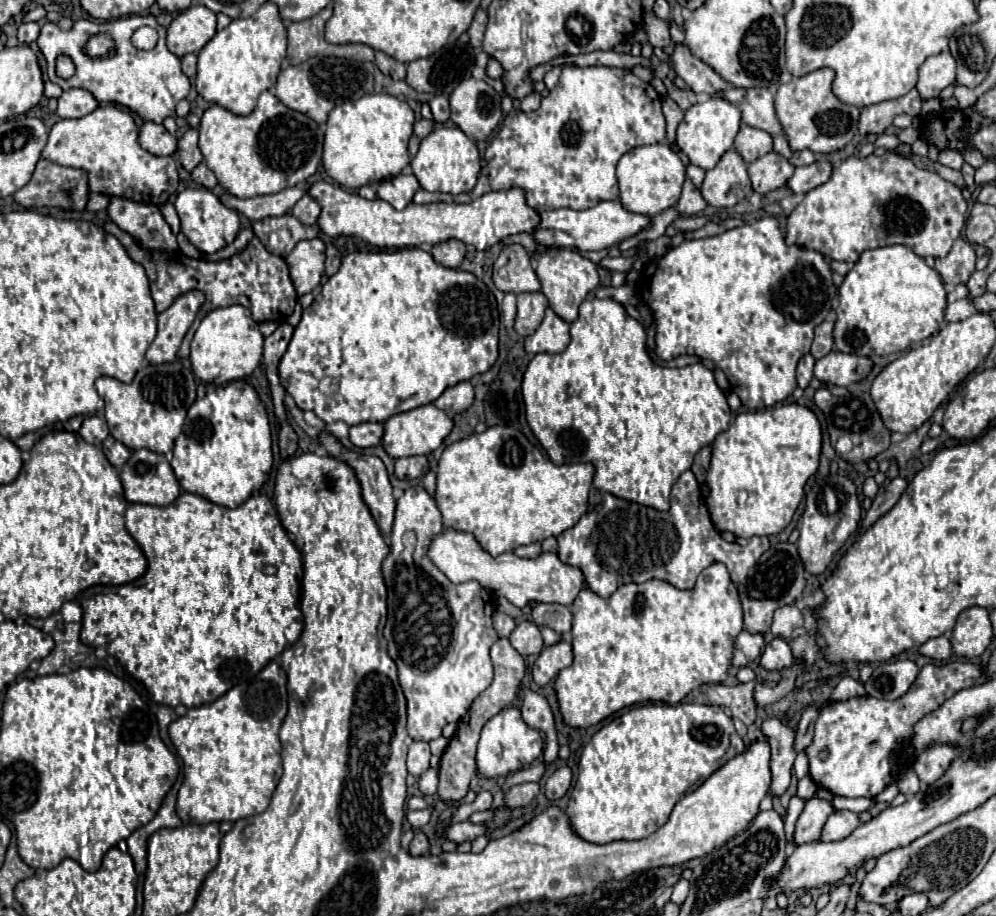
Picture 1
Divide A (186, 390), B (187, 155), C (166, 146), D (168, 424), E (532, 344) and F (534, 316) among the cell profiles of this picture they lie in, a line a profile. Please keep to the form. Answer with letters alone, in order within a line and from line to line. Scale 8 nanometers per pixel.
A D
B
C
E
F

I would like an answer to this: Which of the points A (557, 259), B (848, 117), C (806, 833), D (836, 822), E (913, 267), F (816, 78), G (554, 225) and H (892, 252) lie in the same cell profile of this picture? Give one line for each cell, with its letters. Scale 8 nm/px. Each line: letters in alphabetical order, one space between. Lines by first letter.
A
B F
C
D
E H
G

